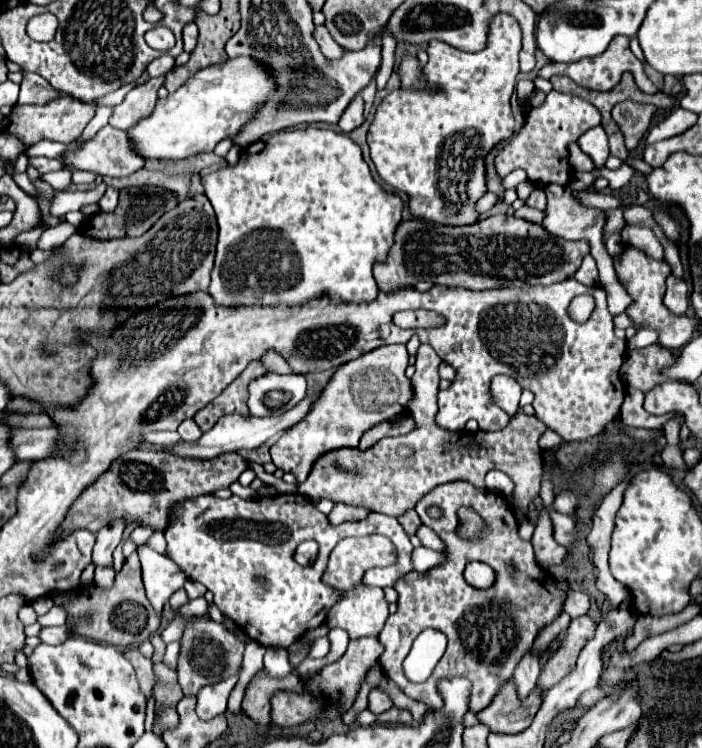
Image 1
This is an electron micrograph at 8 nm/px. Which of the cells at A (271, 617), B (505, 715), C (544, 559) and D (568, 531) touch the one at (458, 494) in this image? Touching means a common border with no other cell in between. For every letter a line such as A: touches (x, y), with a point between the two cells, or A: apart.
A: touches (403, 577)
B: touches (492, 695)
C: touches (535, 558)
D: apart

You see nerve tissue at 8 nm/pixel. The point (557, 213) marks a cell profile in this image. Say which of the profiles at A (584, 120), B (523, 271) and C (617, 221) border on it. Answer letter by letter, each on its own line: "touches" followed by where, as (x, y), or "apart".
A: touches (556, 183)
B: touches (566, 238)
C: touches (604, 226)

